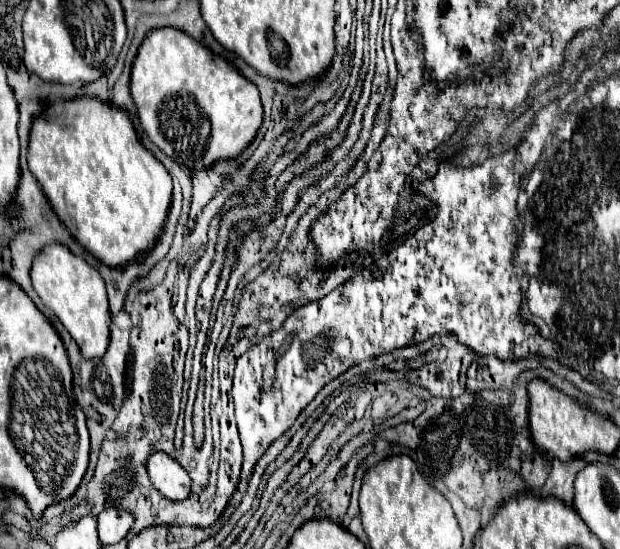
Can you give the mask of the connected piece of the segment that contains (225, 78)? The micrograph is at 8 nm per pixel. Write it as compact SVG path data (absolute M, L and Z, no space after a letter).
M154 28L146 34L130 72L130 94L138 108L138 118L148 138L172 160L190 170L206 170L208 166L234 158L256 136L262 124L262 104L258 88L246 80L224 58L198 44L190 34L178 28Z

